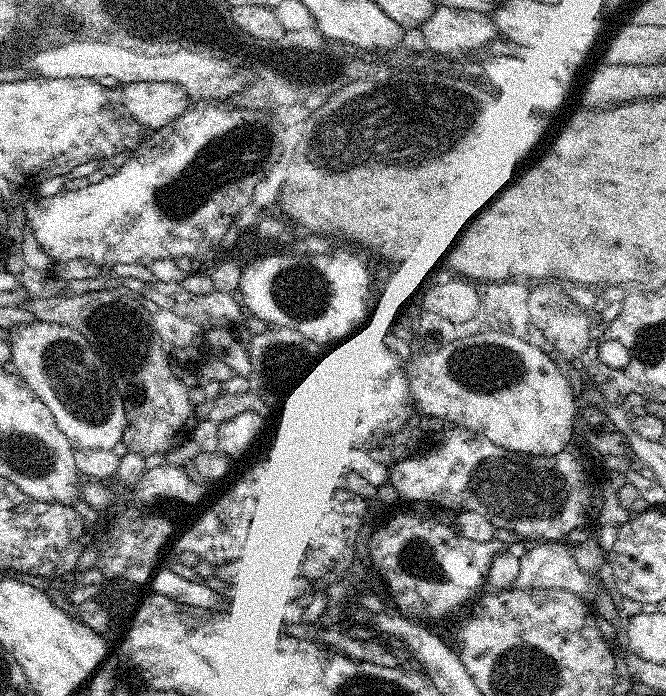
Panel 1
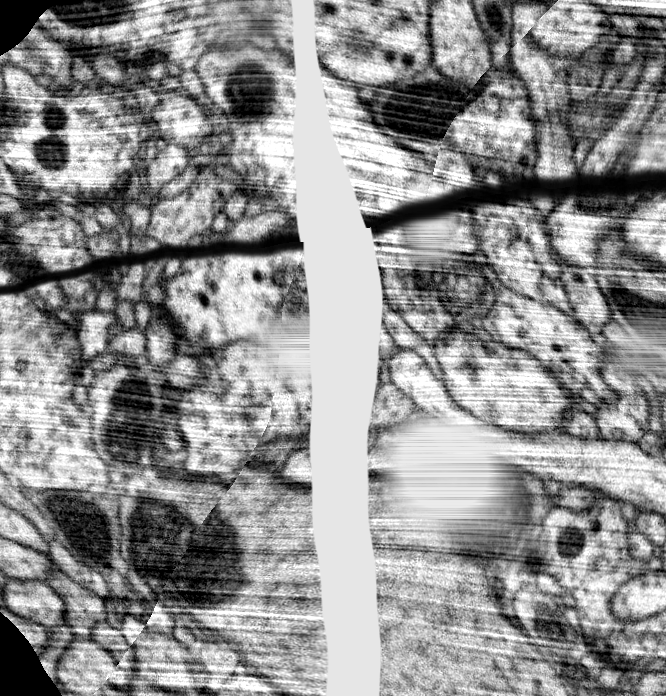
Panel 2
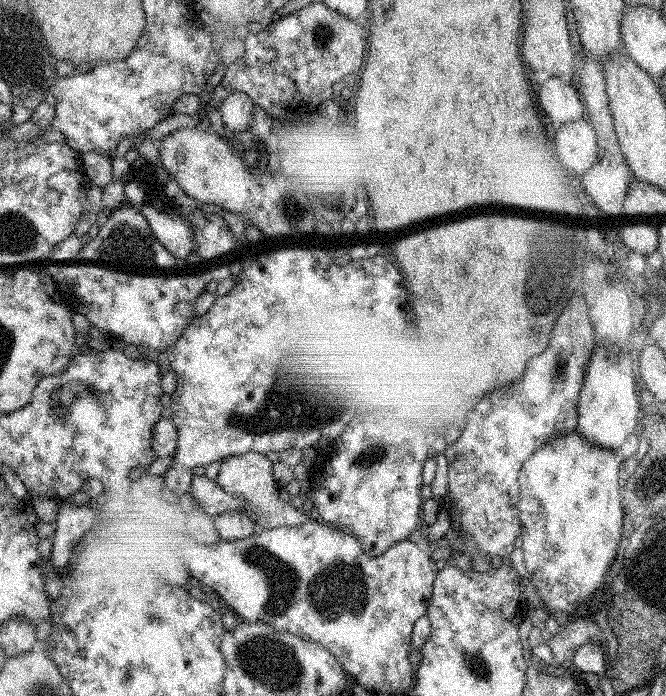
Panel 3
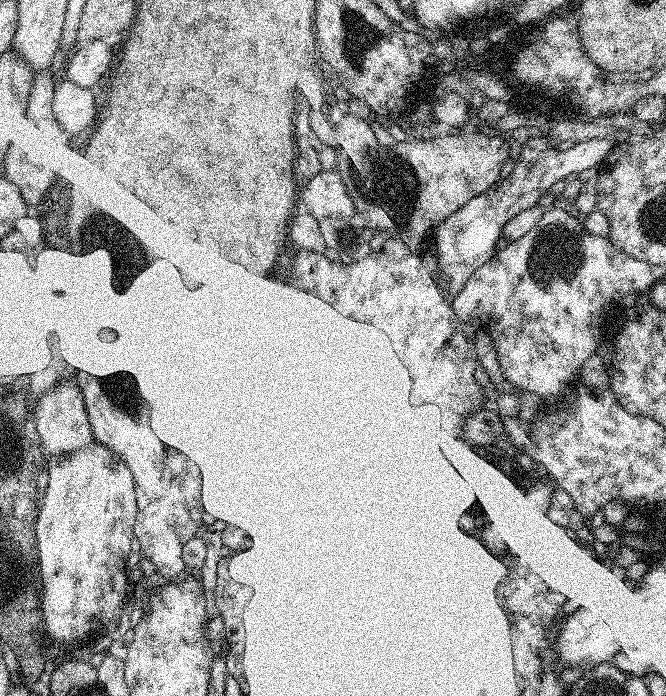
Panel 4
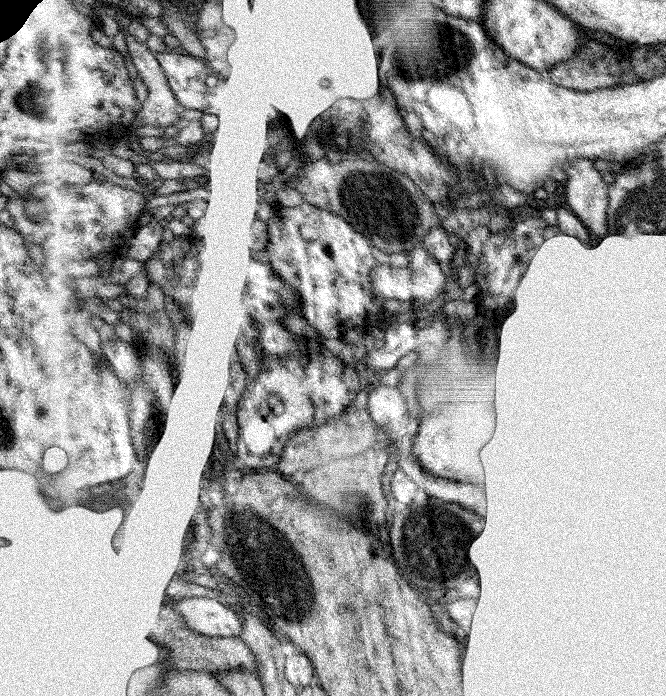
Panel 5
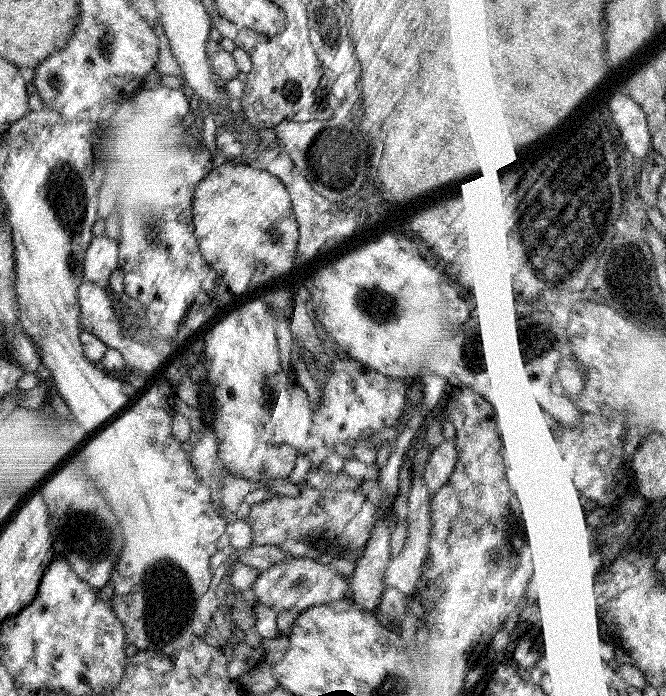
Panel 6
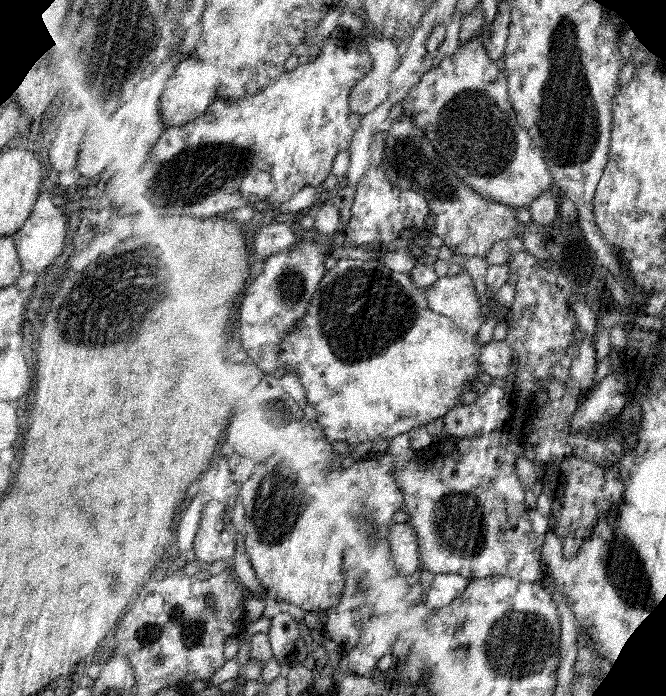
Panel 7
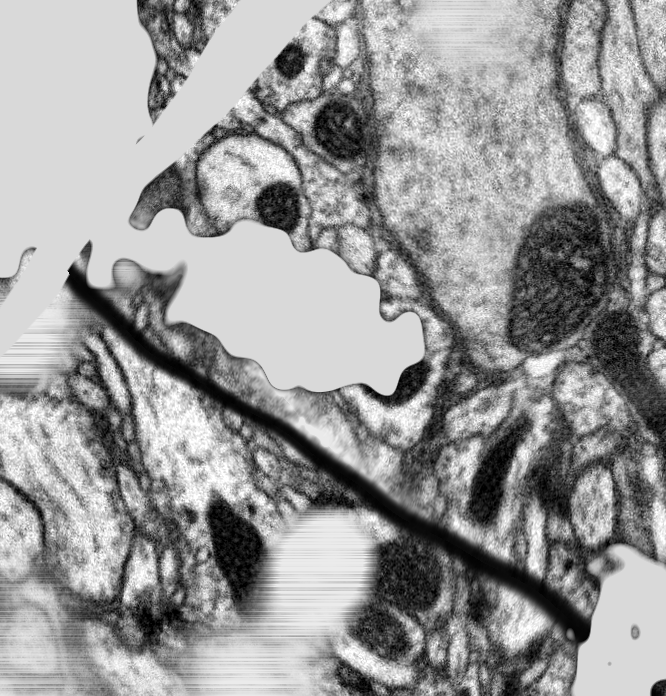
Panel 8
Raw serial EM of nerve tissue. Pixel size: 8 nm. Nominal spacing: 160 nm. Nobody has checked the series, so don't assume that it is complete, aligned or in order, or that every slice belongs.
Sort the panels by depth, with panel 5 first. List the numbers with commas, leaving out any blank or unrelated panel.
5, 2, 6, 8, 1, 7, 4, 3

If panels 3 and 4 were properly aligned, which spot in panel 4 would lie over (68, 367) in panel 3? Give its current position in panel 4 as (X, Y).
(624, 402)

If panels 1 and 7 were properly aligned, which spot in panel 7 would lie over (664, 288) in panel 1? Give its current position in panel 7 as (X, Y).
(125, 612)

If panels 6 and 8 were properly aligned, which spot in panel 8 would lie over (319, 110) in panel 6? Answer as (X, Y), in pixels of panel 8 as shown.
(322, 82)

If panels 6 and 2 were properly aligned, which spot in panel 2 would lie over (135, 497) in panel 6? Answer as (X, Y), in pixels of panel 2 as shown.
(404, 171)

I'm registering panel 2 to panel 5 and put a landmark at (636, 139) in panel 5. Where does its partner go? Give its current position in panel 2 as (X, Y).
(627, 140)

